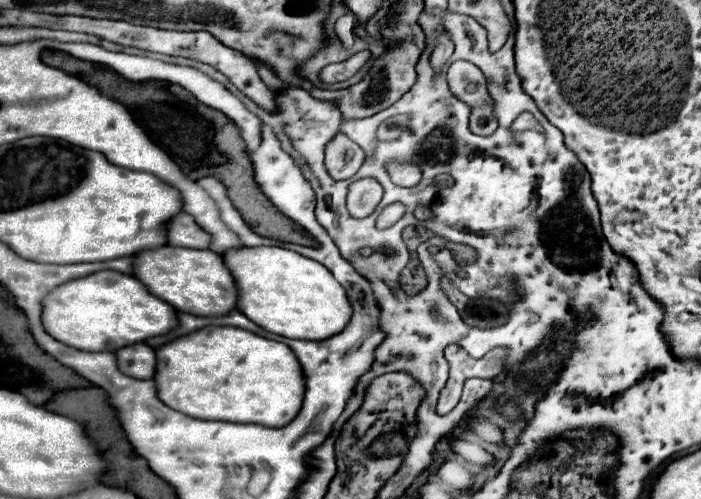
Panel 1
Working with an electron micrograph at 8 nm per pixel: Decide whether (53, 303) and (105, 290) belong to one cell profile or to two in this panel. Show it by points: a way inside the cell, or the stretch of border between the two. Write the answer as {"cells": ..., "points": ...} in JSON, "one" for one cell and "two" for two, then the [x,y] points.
{"cells":"one","points":[[69,310]]}

